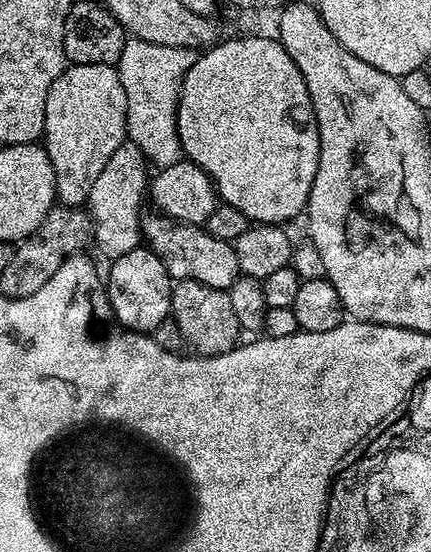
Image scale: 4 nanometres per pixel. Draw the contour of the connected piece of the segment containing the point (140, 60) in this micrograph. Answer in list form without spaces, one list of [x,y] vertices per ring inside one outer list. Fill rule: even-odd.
[[[126,47],[116,64],[127,97],[126,134],[150,166],[166,169],[183,157],[177,130],[177,108],[183,79],[197,62],[198,54],[192,49],[137,48],[141,49]]]

